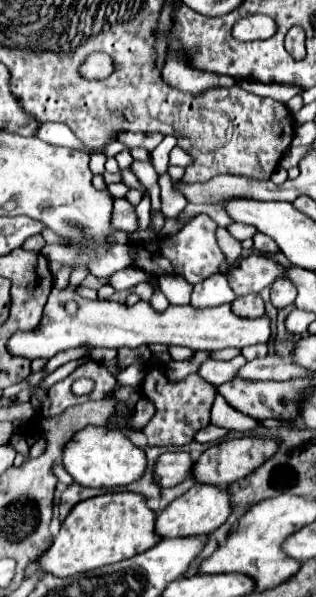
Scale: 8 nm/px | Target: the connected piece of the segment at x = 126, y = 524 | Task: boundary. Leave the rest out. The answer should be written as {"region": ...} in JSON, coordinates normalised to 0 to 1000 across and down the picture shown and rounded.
{"region":[[[342,822],[310,832],[253,839],[203,869],[171,910],[139,930],[114,936],[139,960],[177,966],[222,966],[241,960],[291,956],[323,946],[411,936],[487,916],[506,899],[487,893],[494,863],[462,849],[456,832],[418,822]]]}

